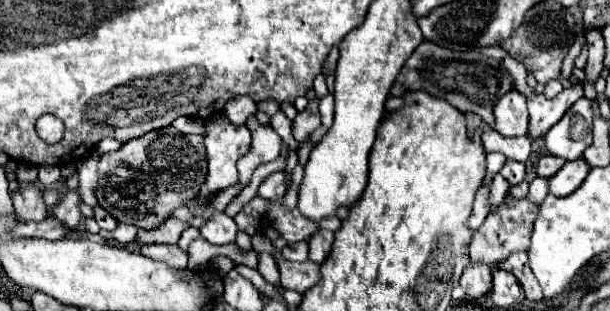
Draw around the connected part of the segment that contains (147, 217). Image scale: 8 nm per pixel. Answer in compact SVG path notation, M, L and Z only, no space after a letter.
M164 127L158 131L150 131L142 137L130 139L124 143L122 149L102 155L98 165L98 203L102 209L112 213L118 221L132 223L142 229L154 229L158 227L174 209L178 209L186 199L192 199L200 185L206 179L206 151L204 141L200 135L186 135L178 129Z

